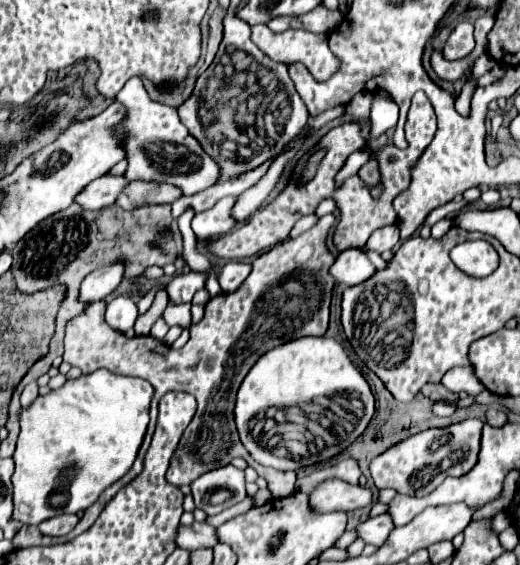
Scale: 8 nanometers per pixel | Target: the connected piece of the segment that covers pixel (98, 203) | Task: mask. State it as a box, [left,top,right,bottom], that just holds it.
[76,174,128,210]

